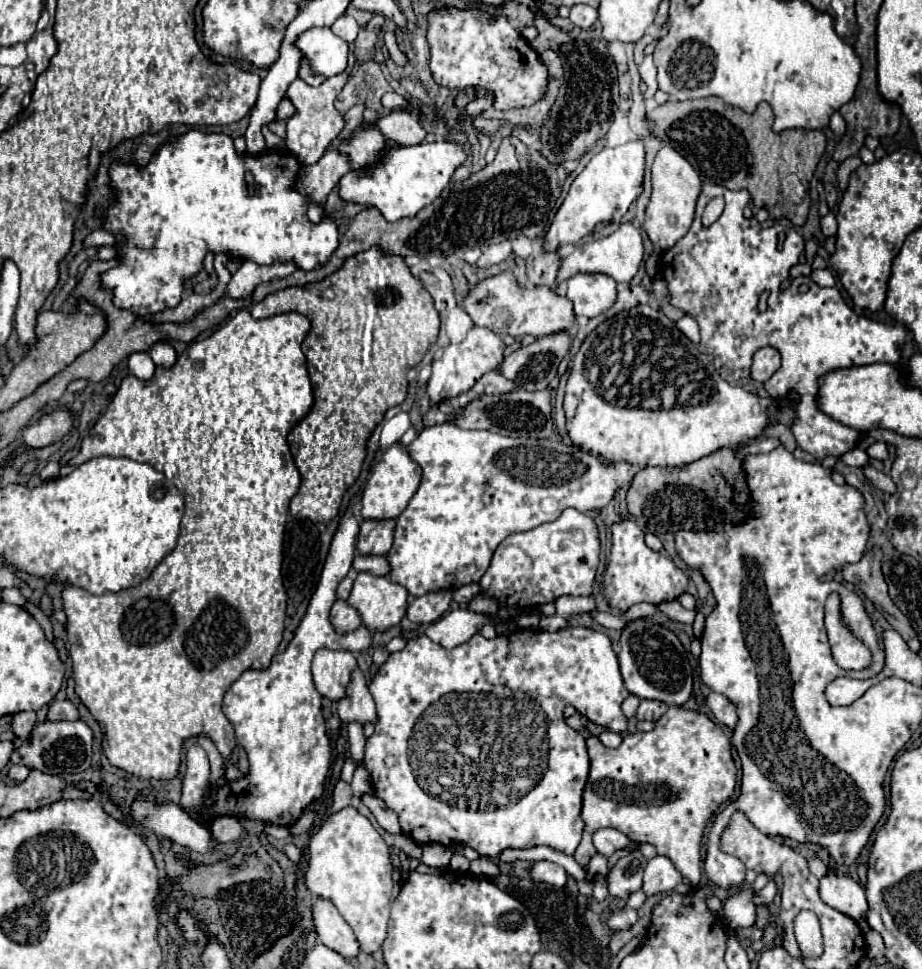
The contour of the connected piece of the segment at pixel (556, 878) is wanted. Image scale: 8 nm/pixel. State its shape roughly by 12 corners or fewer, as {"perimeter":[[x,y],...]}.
{"perimeter":[[538,861],[532,879],[564,887],[568,875],[556,863]]}

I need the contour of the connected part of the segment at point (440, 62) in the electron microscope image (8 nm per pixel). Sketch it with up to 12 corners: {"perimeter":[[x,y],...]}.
{"perimeter":[[430,13],[430,69],[444,87],[532,105],[546,67],[506,17]]}

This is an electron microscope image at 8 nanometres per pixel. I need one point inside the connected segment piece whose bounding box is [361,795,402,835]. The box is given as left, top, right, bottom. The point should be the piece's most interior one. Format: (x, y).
(387, 819)

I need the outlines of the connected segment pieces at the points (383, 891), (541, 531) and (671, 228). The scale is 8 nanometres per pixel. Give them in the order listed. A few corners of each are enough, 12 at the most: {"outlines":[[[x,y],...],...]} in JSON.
{"outlines":[[[354,807],[308,847],[306,889],[364,953],[386,939],[390,849]],[[566,509],[498,545],[482,593],[528,607],[590,595],[600,535]],[[672,145],[652,165],[644,229],[656,253],[686,235],[702,181]]]}

